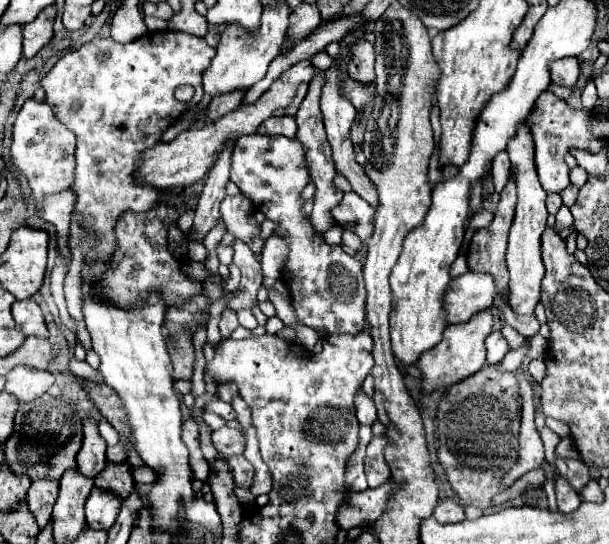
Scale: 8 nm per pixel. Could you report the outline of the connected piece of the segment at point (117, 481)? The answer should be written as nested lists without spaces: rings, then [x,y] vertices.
[[[109,463],[105,467],[103,473],[99,473],[99,477],[95,477],[95,487],[99,489],[111,489],[115,491],[121,499],[125,499],[131,489],[135,487],[135,481],[131,477],[131,465],[125,463]]]

